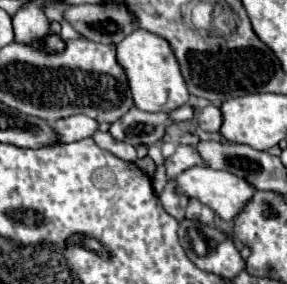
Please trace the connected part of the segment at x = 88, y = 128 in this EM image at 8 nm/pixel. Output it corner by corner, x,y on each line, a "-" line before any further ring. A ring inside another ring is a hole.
78,114
78,116
68,116
68,118
58,120
52,128
58,134
58,140
76,142
76,140
82,140
82,138
90,138
96,132
98,122
90,120
88,116

